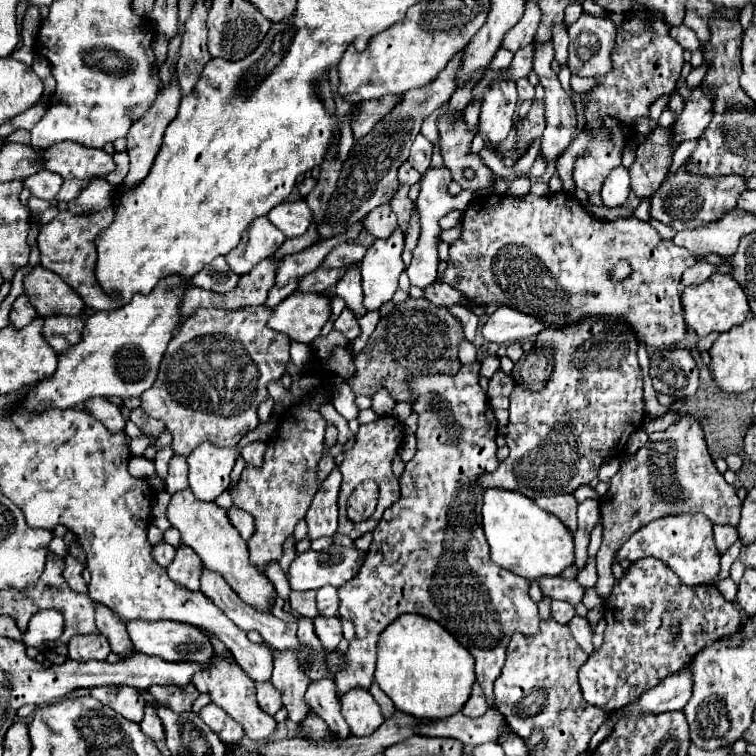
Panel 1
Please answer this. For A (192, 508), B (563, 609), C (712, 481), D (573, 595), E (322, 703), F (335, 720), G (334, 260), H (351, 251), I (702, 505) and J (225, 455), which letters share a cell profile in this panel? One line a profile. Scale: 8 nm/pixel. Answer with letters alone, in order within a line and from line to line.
A
B
C I
D
E F
G H
J

